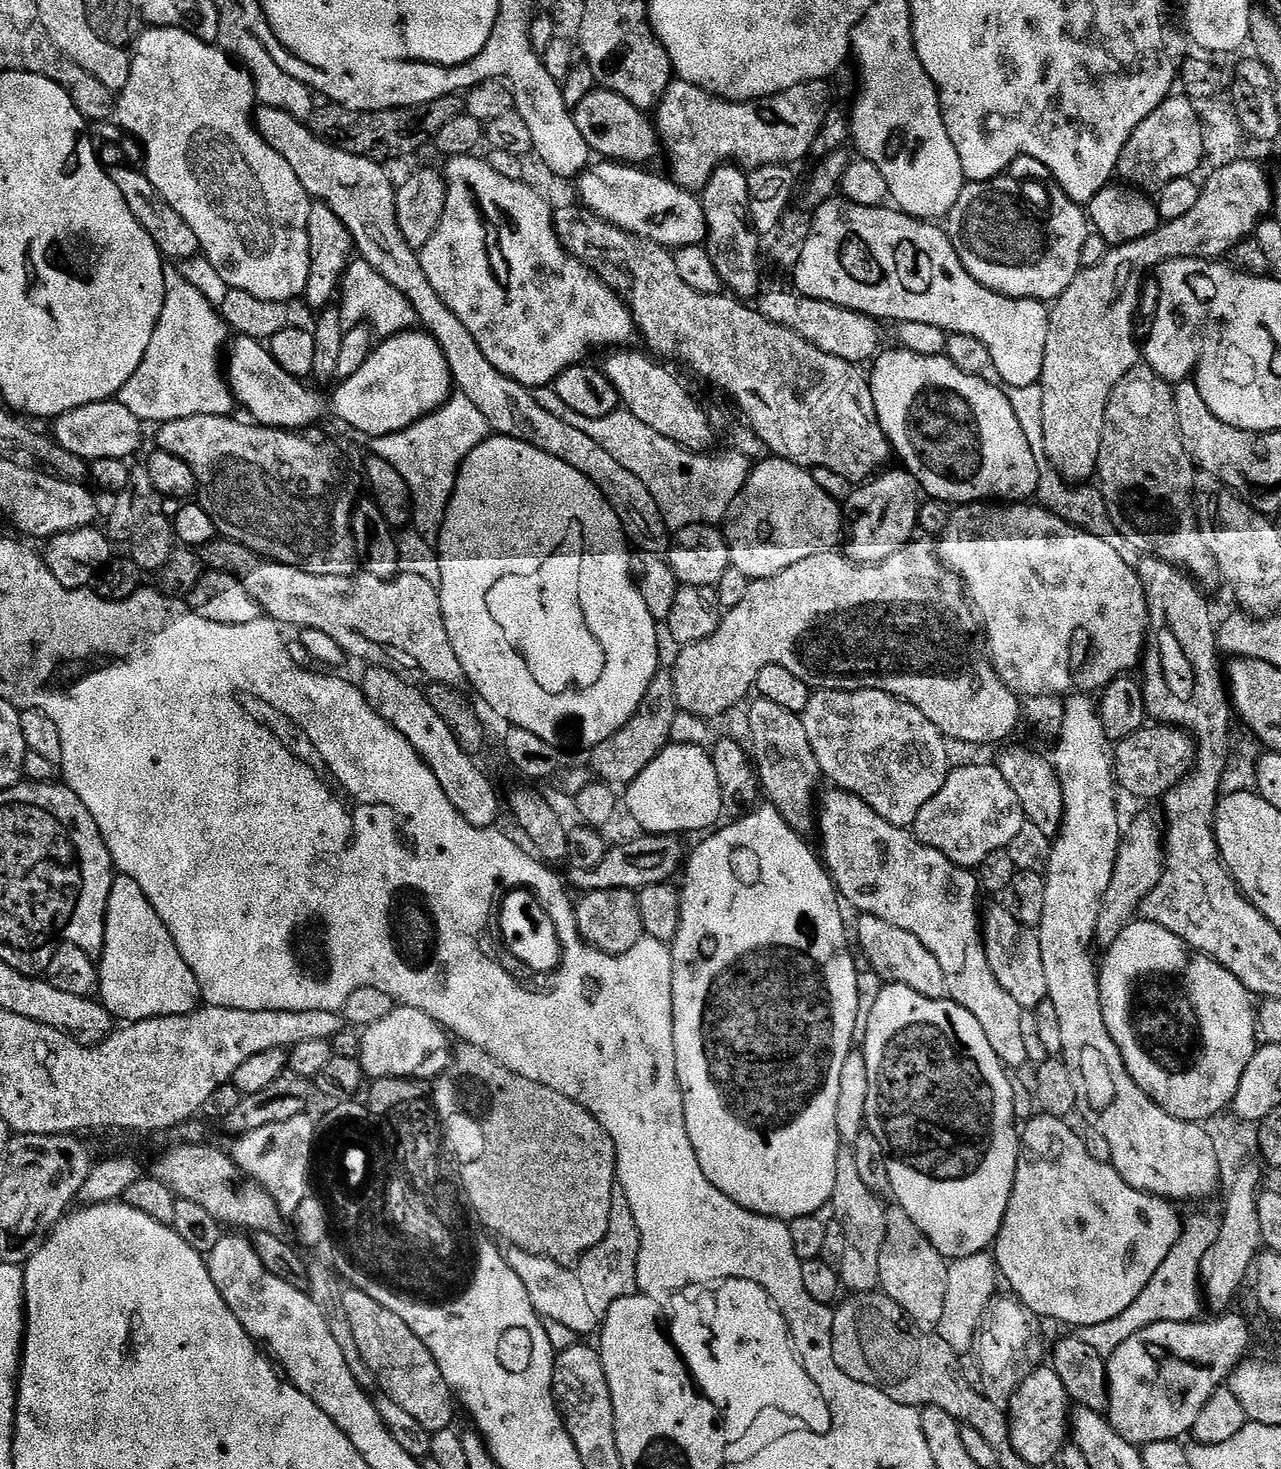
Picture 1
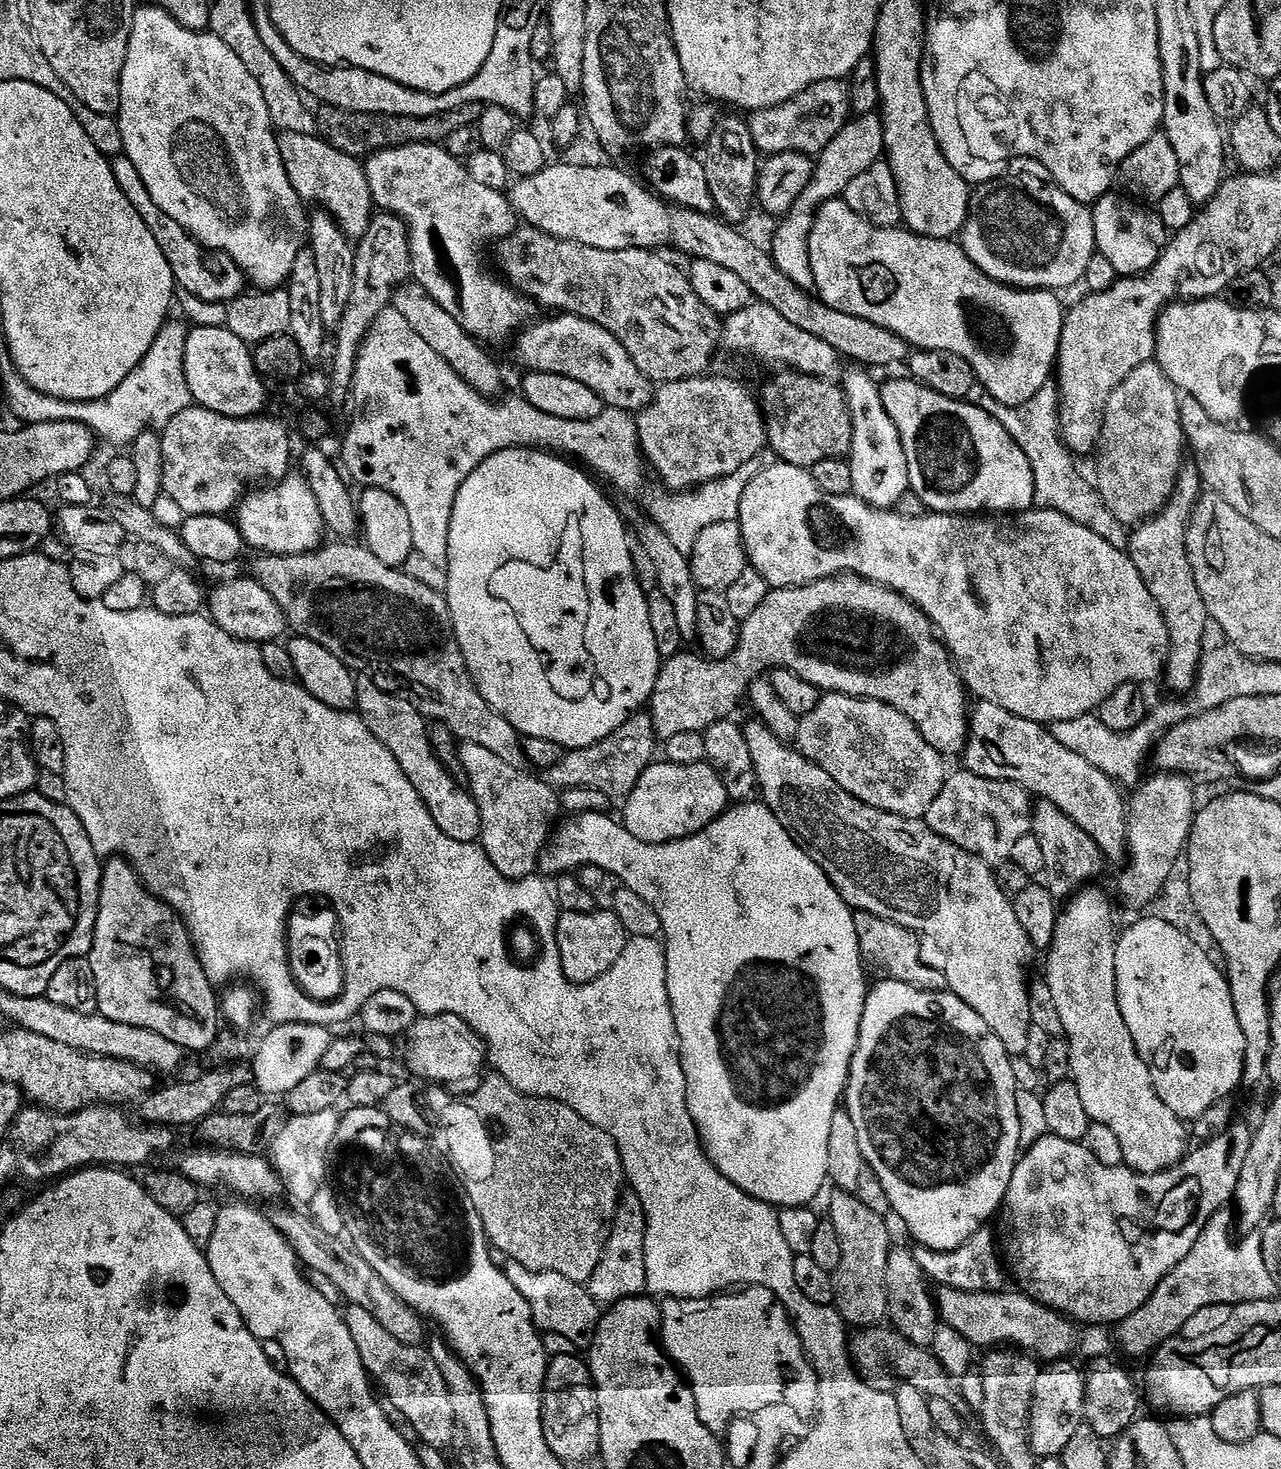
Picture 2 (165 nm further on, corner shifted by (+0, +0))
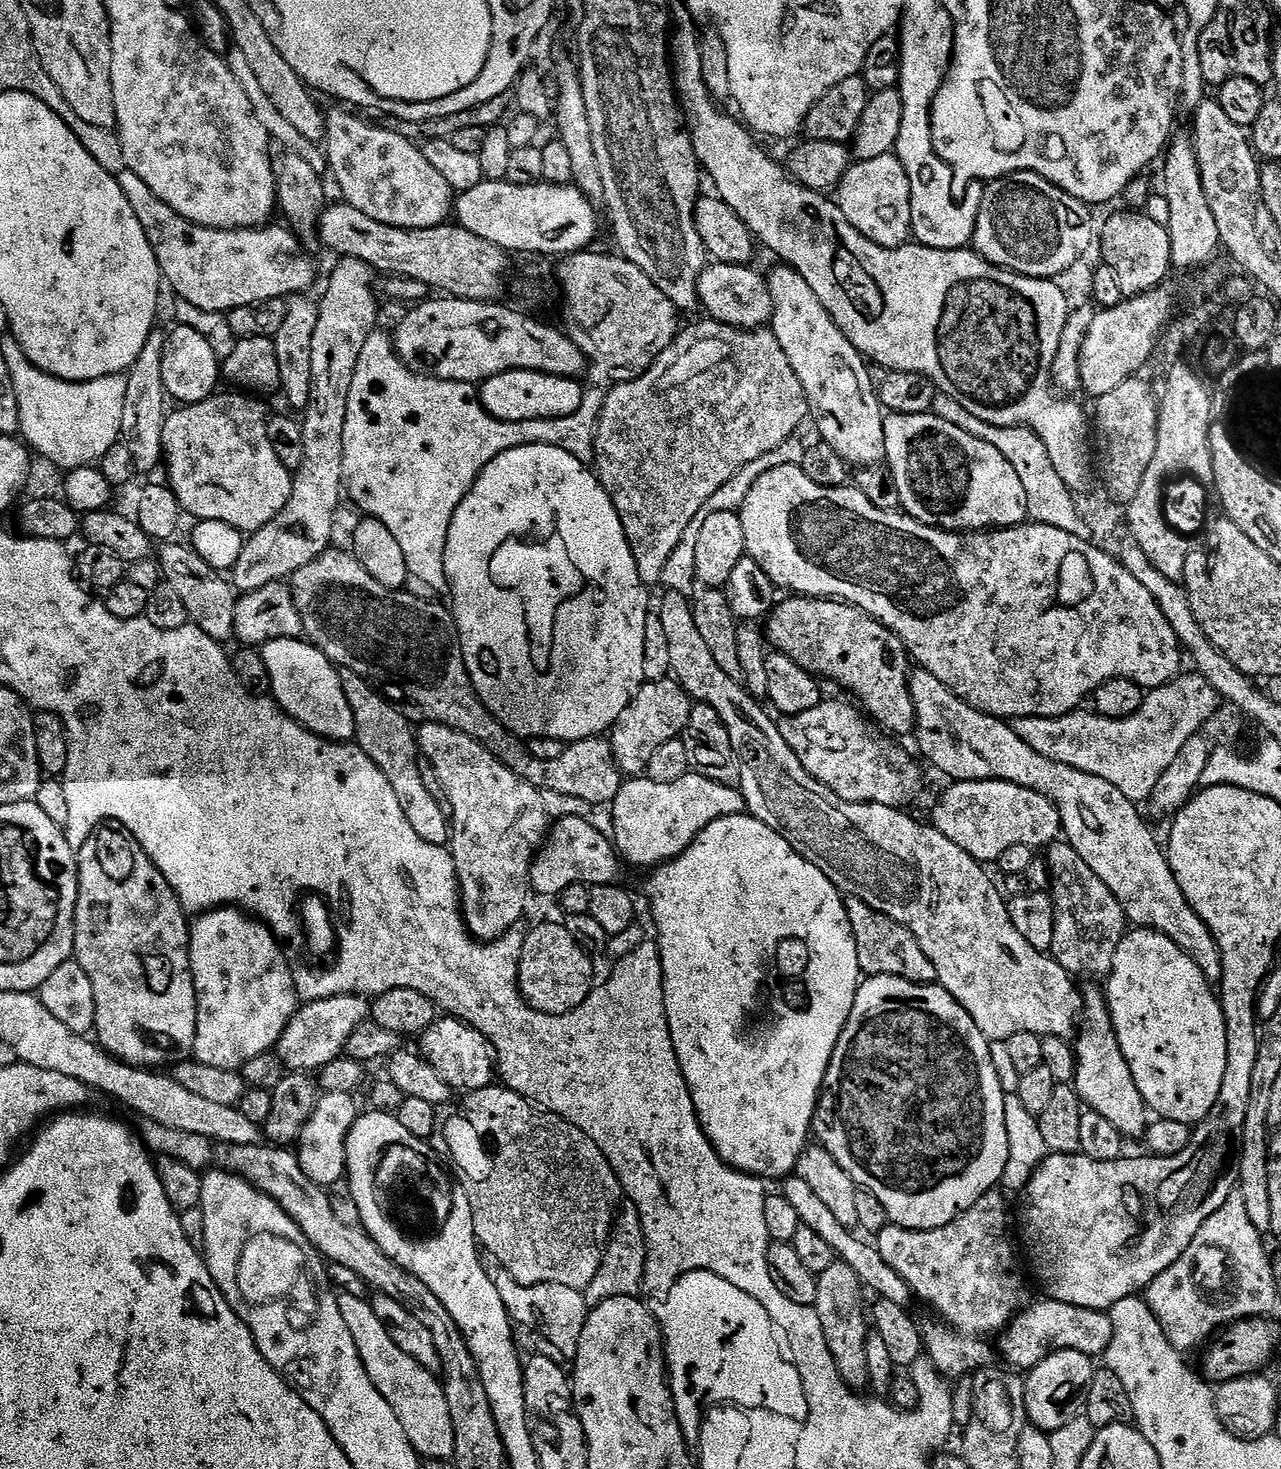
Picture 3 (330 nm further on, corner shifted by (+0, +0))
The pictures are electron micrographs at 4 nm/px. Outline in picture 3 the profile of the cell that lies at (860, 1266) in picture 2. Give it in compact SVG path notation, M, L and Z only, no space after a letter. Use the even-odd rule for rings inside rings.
M835 1261L833 1265L817 1277L818 1294L814 1305L821 1319L822 1334L826 1334L826 1346L830 1346L830 1354L834 1356L834 1366L838 1366L838 1374L853 1390L864 1390L869 1387L868 1359L866 1358L866 1342L869 1327L864 1322L866 1314L862 1312L862 1294L864 1287L854 1270L846 1263Z

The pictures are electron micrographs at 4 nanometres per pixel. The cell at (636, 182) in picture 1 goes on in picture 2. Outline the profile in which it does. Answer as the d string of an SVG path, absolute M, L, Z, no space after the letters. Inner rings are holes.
M549 163L541 172L534 174L533 176L525 176L517 179L510 188L510 201L511 208L516 212L517 217L527 227L536 228L540 232L544 232L548 236L553 236L558 240L569 240L574 244L581 244L582 246L590 246L591 248L597 248L598 250L630 250L631 248L646 248L649 250L668 250L664 248L677 248L680 252L685 252L688 258L692 260L705 260L706 262L714 262L714 266L722 266L726 270L731 270L733 274L738 274L738 278L742 278L742 282L746 282L746 286L750 286L753 297L759 303L769 304L774 306L774 310L778 310L778 314L782 314L782 318L786 318L786 322L792 323L793 326L798 326L798 330L806 330L806 334L814 334L814 338L822 338L822 342L826 342L826 346L834 346L834 350L845 361L857 360L857 365L867 366L872 368L884 368L887 364L900 364L902 365L909 359L910 345L907 344L902 338L898 338L894 333L887 332L882 326L874 326L872 322L866 322L860 318L854 318L852 314L842 314L840 310L834 310L830 306L826 306L823 300L817 298L815 295L809 294L805 289L797 287L792 280L786 278L782 274L782 270L778 270L776 263L772 261L771 255L767 251L764 252L756 244L751 244L746 237L740 233L733 225L715 218L713 215L704 212L695 212L689 208L680 208L677 204L669 204L666 200L661 200L655 192L649 190L639 179L636 180L632 176L627 176L624 172L619 172L616 168L583 168L580 164L552 164Z

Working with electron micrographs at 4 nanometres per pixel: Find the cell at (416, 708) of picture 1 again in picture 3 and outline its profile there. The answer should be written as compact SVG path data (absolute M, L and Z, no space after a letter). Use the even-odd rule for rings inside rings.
M340 668L339 673L346 702L350 702L350 710L354 710L355 743L379 766L382 774L386 774L390 786L394 786L394 794L398 794L398 802L402 802L402 810L410 821L410 826L414 826L418 838L431 844L447 845L450 840L450 816L442 807L437 793L428 789L428 784L416 765L418 745L413 725L400 713L399 708L385 700L361 676L354 674L354 670Z

